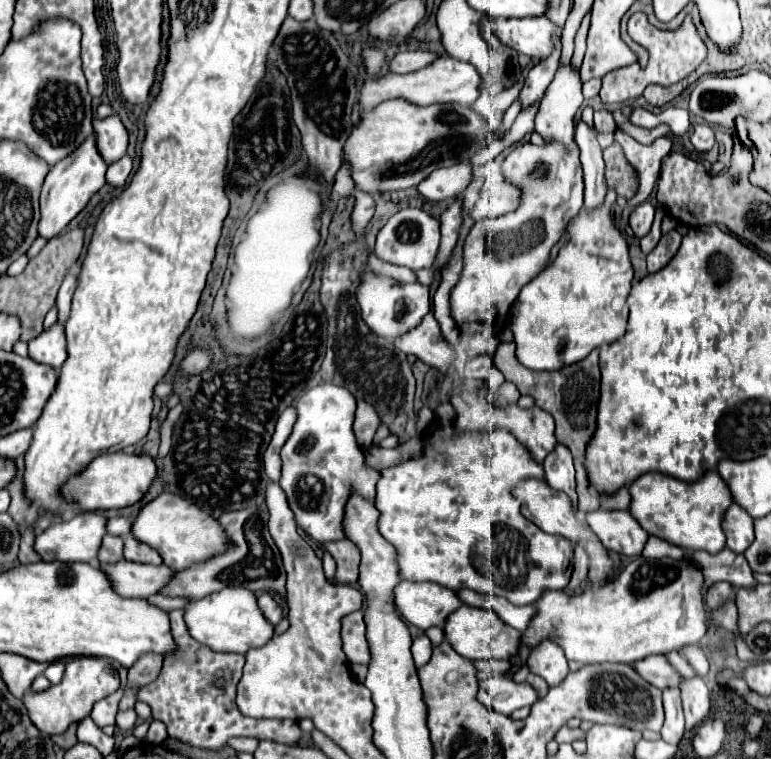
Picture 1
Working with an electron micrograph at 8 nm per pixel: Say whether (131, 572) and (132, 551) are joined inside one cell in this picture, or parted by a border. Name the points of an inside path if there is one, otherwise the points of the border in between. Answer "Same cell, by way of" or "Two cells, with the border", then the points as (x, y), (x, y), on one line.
Two cells, with the border (123, 558), (127, 559), (128, 561), (133, 561), (134, 563), (143, 563), (157, 566), (163, 564)

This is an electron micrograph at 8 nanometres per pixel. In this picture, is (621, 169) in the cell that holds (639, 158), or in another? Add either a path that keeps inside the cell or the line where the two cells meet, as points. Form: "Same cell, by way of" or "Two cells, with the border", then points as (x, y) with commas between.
Two cells, with the border (615, 142), (622, 146), (626, 159), (638, 174), (638, 190), (632, 199), (627, 200)

